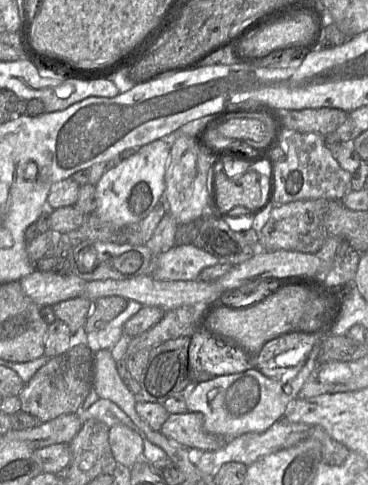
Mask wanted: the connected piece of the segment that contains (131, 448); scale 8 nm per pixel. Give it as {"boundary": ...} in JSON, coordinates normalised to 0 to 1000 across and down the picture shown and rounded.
{"boundary":[[[318,874],[296,885],[296,915],[318,957],[348,965],[367,955],[391,951],[389,909],[359,882]]]}

